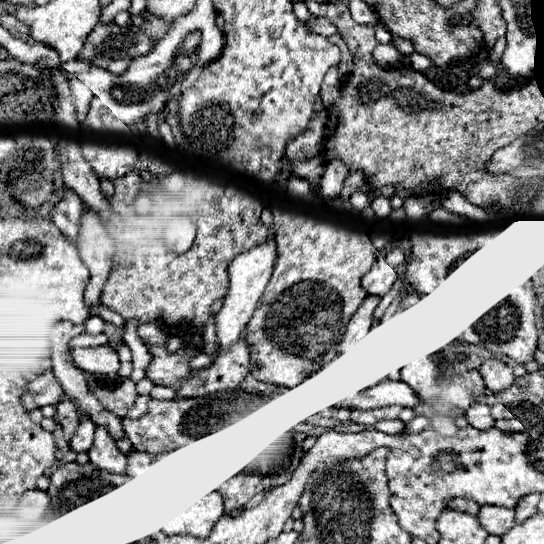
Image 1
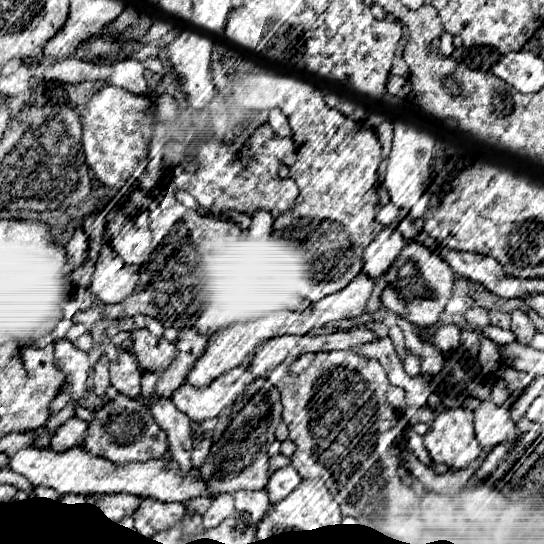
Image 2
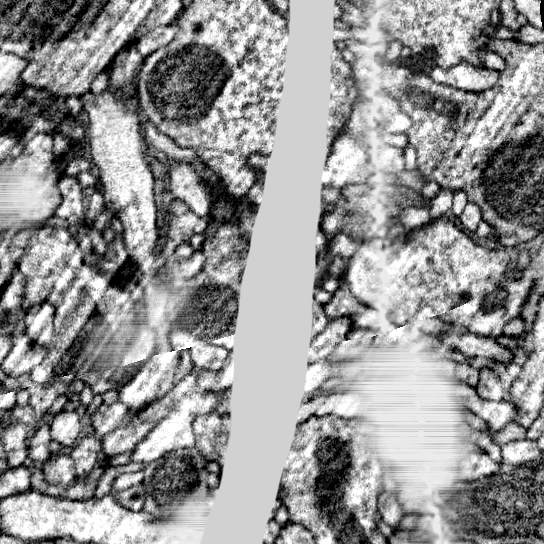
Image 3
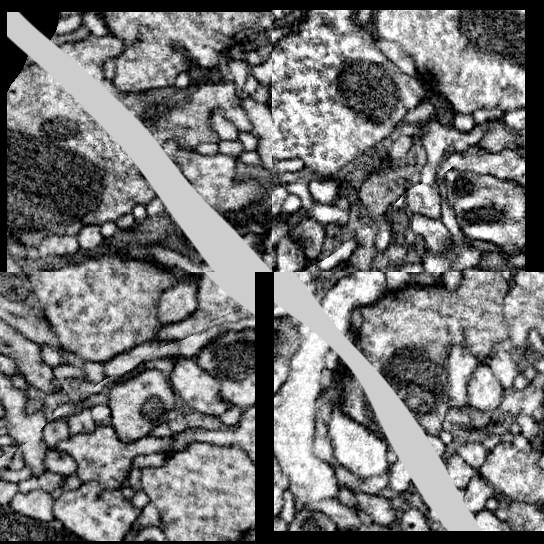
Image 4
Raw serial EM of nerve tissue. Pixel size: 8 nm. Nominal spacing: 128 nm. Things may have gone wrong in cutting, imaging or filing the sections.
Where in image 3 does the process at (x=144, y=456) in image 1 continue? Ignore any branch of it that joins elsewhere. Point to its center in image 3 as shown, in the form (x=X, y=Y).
(x=176, y=431)

